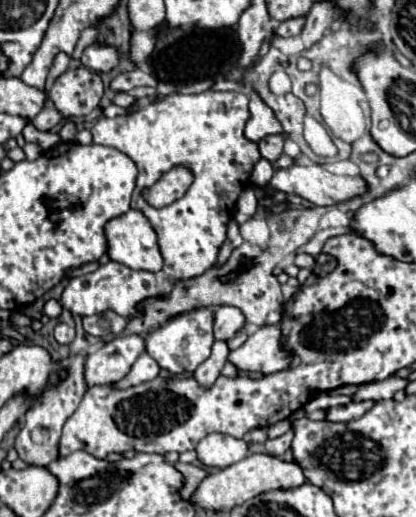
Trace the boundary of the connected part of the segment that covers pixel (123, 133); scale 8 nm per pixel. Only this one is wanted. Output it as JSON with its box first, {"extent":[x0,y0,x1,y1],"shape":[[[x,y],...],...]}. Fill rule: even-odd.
{"extent":[93,90,261,282],"shape":[[[205,90],[201,94],[167,94],[165,98],[147,96],[135,100],[129,108],[137,106],[137,110],[129,110],[127,114],[115,116],[115,118],[99,118],[93,128],[93,144],[111,146],[127,154],[139,168],[137,186],[131,198],[131,208],[143,212],[149,222],[153,224],[157,236],[159,236],[159,248],[163,254],[163,272],[171,282],[185,280],[191,276],[203,274],[209,266],[217,262],[217,254],[221,244],[225,242],[227,222],[233,216],[235,202],[239,194],[249,186],[249,176],[253,170],[253,164],[261,158],[257,144],[249,142],[243,136],[243,128],[249,120],[249,98],[245,92],[217,92],[217,90]],[[175,166],[185,166],[193,174],[193,184],[185,192],[183,198],[175,200],[173,204],[165,208],[147,208],[147,200],[143,198],[143,190],[153,186],[165,172],[169,172]]]}

